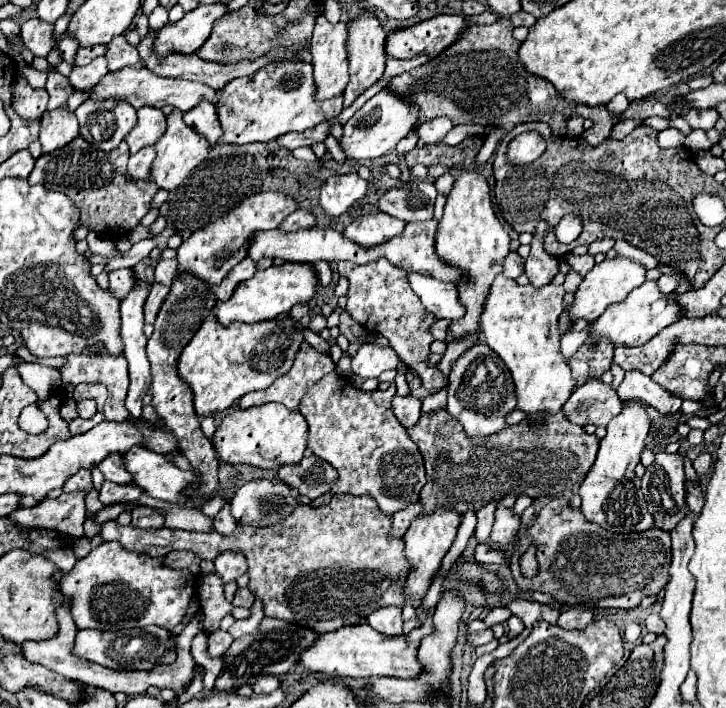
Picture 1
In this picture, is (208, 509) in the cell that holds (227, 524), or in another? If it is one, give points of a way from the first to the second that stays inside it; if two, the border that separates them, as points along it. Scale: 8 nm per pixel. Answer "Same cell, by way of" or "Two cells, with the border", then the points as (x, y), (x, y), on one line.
Two cells, with the border (213, 520), (214, 517), (216, 517), (216, 515), (220, 512), (220, 509), (222, 509), (223, 504), (227, 499)

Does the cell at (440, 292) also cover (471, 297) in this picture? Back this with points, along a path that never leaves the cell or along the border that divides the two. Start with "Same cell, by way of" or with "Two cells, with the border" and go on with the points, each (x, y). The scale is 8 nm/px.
Two cells, with the border (451, 322), (460, 320), (465, 315), (465, 307), (464, 304), (460, 301), (458, 286)

